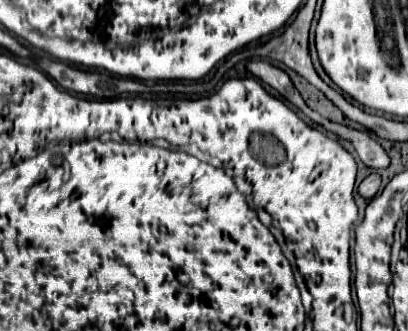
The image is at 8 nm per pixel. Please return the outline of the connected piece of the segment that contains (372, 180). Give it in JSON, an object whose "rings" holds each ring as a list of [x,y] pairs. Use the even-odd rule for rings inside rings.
{"rings":[[[373,172],[373,174],[369,174],[369,176],[359,184],[357,192],[359,192],[359,196],[371,200],[371,198],[379,192],[379,184],[381,184],[381,180],[379,180],[379,176]]]}

